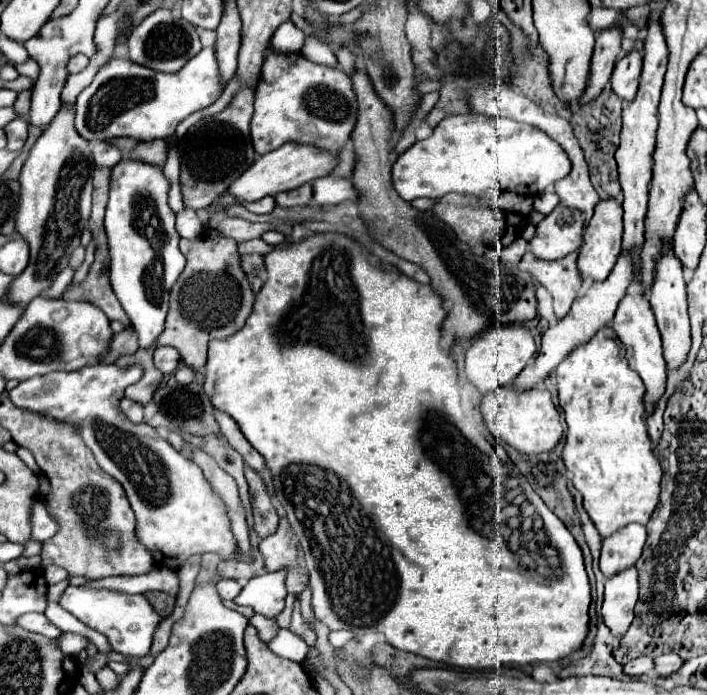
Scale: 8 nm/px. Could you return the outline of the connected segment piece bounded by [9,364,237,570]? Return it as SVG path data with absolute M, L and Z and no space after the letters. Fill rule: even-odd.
M95 364L95 366L85 366L83 370L77 370L73 374L59 372L59 374L47 374L43 378L31 378L31 380L19 382L19 386L15 386L9 392L9 396L17 408L39 412L39 414L51 416L55 420L77 426L79 436L83 438L85 446L93 452L97 464L123 486L123 490L129 498L129 504L135 512L135 518L137 518L137 526L135 526L137 540L143 546L147 546L147 550L151 552L157 566L179 570L179 566L183 566L183 562L189 556L205 554L205 552L217 552L219 556L227 558L233 554L237 540L231 534L225 504L221 502L219 496L213 494L211 486L205 482L201 468L197 464L193 464L189 458L185 458L183 454L179 454L167 440L163 440L159 436L159 432L153 426L145 424L145 422L133 424L119 410L119 402L123 398L125 388L133 382L137 382L141 376L143 376L141 366Z

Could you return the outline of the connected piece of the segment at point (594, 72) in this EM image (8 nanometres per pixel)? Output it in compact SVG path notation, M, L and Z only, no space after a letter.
M611 26L599 34L597 44L595 44L595 54L591 60L589 86L581 98L581 104L591 102L605 88L605 84L613 72L615 60L621 52L621 42L623 42L621 26Z

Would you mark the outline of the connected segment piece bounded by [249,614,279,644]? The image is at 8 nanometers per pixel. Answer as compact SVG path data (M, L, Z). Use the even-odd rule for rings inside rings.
M255 614L249 622L257 628L257 634L259 634L259 638L261 638L265 644L269 644L271 638L273 638L273 634L279 632L279 624L277 624L277 620L273 620L273 618L265 618L265 616Z

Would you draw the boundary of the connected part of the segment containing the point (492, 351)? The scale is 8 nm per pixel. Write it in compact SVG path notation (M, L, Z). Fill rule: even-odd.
M521 326L491 328L471 342L465 354L465 374L481 394L489 394L499 386L511 386L515 376L535 356L535 350L537 346L535 346L533 334L527 328L521 328Z

